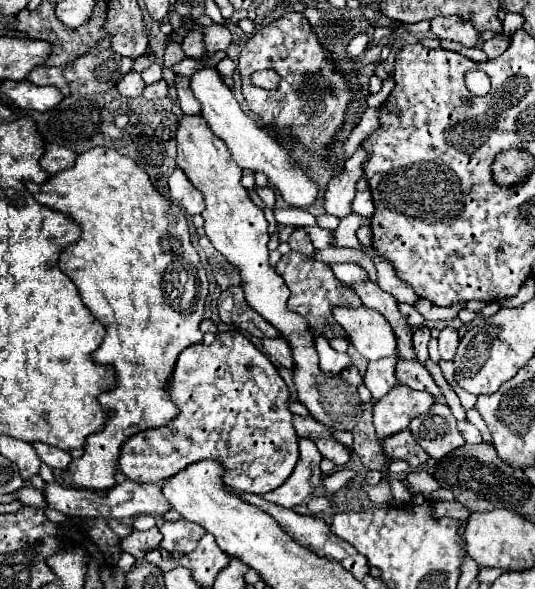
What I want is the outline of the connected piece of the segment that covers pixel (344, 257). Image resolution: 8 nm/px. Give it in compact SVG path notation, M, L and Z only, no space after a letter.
M327 248L327 250L315 250L313 258L325 264L339 264L339 262L355 262L359 266L363 266L369 274L369 279L377 283L376 268L373 266L373 260L363 254L361 250L355 248Z

